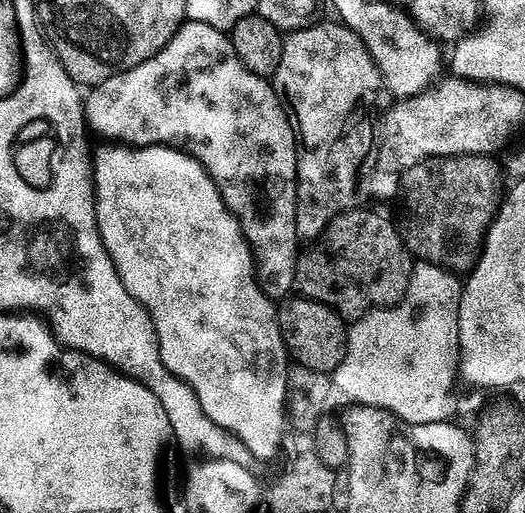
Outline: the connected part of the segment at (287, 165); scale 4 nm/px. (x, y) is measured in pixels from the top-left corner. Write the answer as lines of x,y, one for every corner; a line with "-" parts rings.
184,21
173,40
169,40
157,56
149,56
145,64
117,72
100,86
90,87
85,94
83,118
91,125
92,132
100,134
108,143
174,146
195,158
238,220
253,255
255,277
264,294
272,300
283,300
292,293
295,263
301,250
301,239
295,231
295,129
270,81
249,72
249,68
241,64
224,31
209,24

